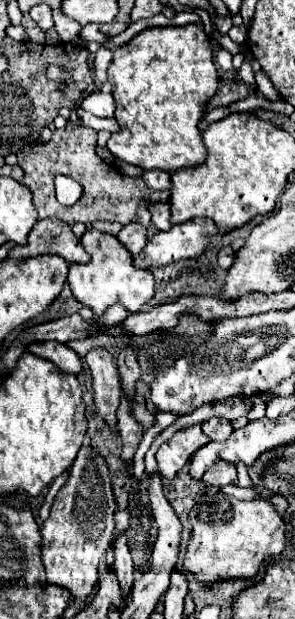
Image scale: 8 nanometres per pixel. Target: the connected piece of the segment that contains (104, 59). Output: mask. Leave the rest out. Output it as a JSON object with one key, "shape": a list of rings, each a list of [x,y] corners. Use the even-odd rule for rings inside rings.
{"shape":[[[103,46],[95,54],[95,74],[101,84],[107,84],[107,68],[111,64],[111,58],[113,58],[113,52]]]}

